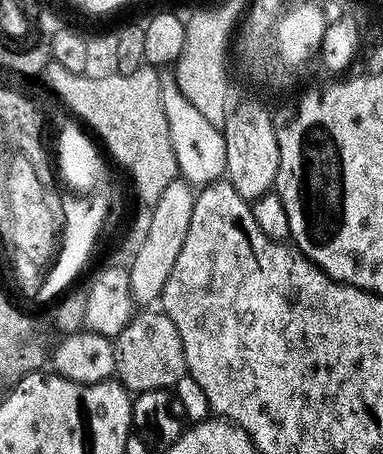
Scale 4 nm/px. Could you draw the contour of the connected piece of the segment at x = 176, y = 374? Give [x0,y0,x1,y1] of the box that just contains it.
[114,310,186,394]

